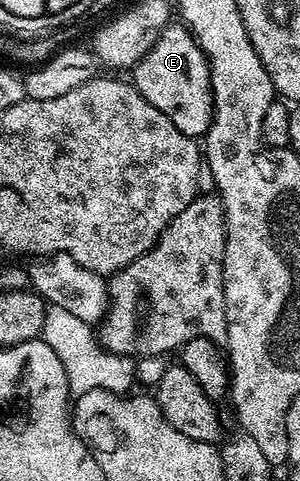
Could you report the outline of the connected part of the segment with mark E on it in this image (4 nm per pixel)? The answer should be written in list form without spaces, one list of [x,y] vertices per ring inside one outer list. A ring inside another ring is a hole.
[[[170,22],[159,34],[159,38],[151,46],[151,50],[132,69],[131,83],[133,87],[151,102],[183,134],[194,138],[204,137],[213,121],[213,91],[209,77],[209,63],[203,50],[189,29],[180,22]]]

